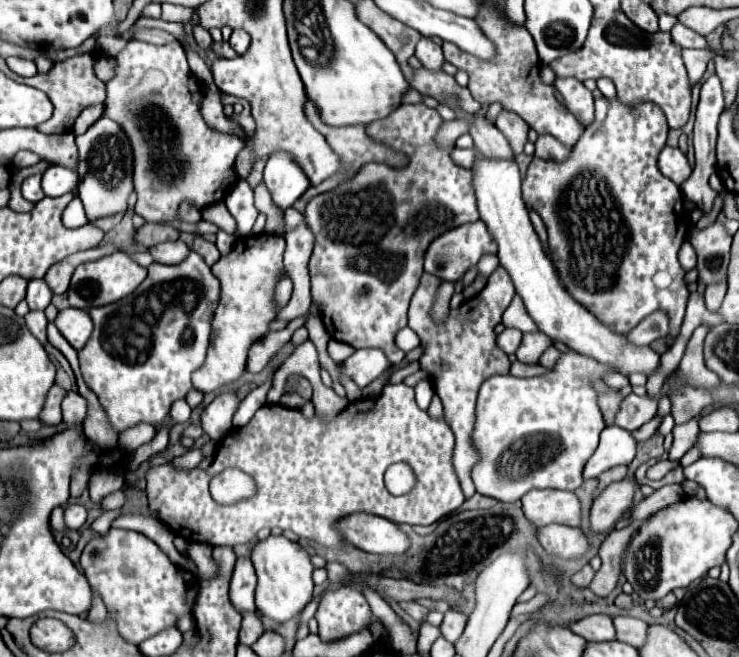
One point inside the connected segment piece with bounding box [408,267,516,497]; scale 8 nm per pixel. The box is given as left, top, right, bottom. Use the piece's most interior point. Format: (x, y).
(460, 355)

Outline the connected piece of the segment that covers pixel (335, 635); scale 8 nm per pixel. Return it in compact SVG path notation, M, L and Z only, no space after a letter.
M343 586L333 591L326 589L320 595L314 617L320 627L318 635L324 641L334 641L364 629L370 615L372 611L364 595L356 589Z

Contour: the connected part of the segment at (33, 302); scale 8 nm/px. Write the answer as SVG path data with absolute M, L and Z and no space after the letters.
M32 279L28 283L28 295L26 301L30 305L30 309L46 309L52 301L52 291L46 285L44 279Z

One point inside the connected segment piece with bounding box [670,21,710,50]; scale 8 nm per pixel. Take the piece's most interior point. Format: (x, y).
(680, 33)

